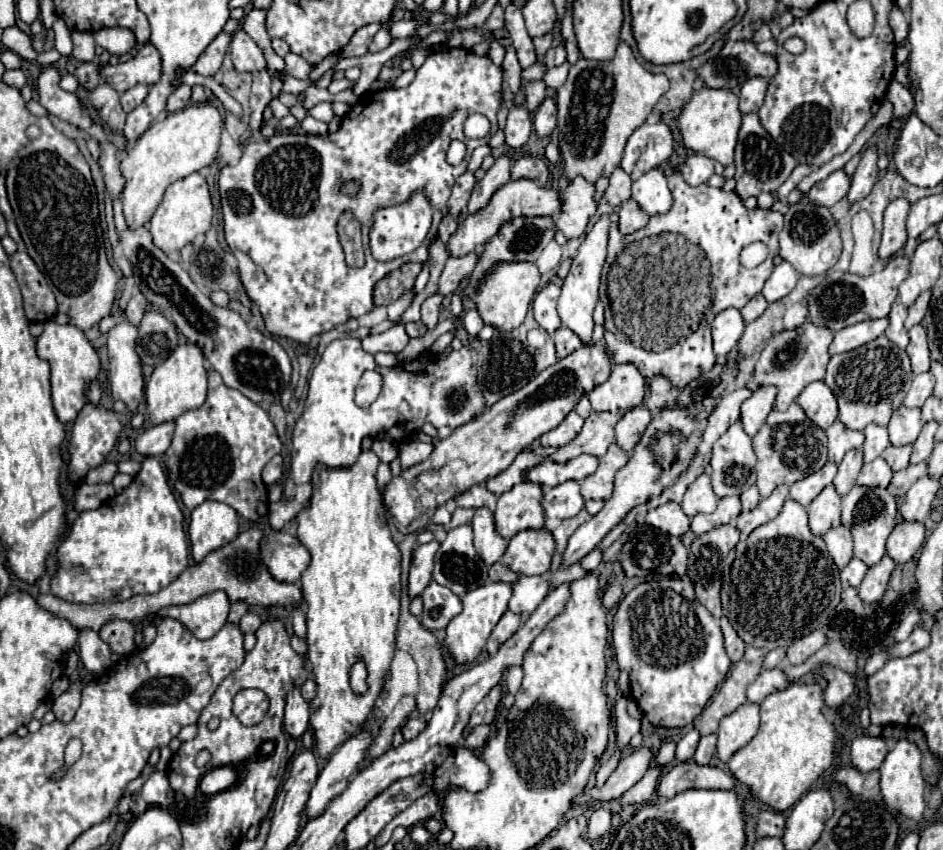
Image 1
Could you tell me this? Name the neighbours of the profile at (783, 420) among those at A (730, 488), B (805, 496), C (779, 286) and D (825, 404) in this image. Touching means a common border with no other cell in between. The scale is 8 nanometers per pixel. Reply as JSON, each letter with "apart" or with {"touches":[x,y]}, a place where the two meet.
{"A":{"touches":[755,460]},"B":{"touches":[808,475]},"C":"apart","D":{"touches":[808,416]}}

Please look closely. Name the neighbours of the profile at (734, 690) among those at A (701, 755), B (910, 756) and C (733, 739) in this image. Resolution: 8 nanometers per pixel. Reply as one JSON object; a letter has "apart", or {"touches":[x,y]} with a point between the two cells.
{"A":{"touches":[707,734]},"B":"apart","C":{"touches":[729,714]}}

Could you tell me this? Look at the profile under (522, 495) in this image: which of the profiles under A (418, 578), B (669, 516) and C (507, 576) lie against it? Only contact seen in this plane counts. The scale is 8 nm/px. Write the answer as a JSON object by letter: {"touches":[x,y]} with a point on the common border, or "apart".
{"A":"apart","B":"apart","C":"apart"}

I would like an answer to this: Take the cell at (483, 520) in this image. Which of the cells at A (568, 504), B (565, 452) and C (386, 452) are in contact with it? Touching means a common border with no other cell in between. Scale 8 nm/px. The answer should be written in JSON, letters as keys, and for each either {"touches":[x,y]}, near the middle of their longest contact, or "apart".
{"A":"apart","B":"apart","C":"apart"}

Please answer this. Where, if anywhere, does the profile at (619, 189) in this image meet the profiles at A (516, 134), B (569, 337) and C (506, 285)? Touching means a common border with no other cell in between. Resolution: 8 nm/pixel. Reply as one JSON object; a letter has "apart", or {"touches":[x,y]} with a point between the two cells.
{"A":"apart","B":"apart","C":"apart"}

